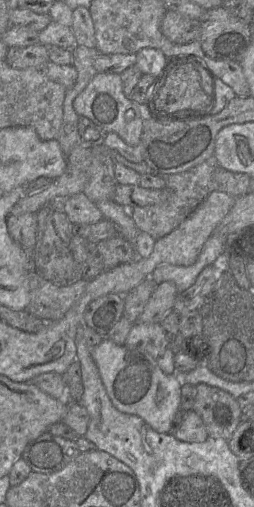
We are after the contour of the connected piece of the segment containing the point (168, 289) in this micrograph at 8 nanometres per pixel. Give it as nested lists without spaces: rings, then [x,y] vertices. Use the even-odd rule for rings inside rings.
[[[164,281],[158,284],[137,322],[160,323],[173,310],[177,294],[178,291],[173,282]]]

